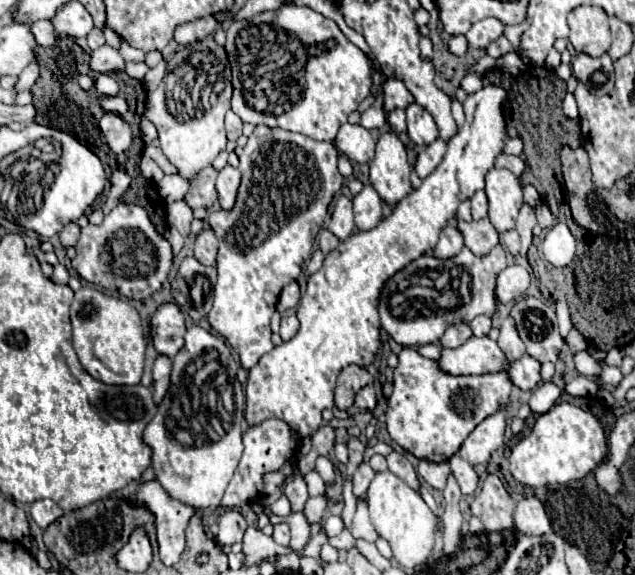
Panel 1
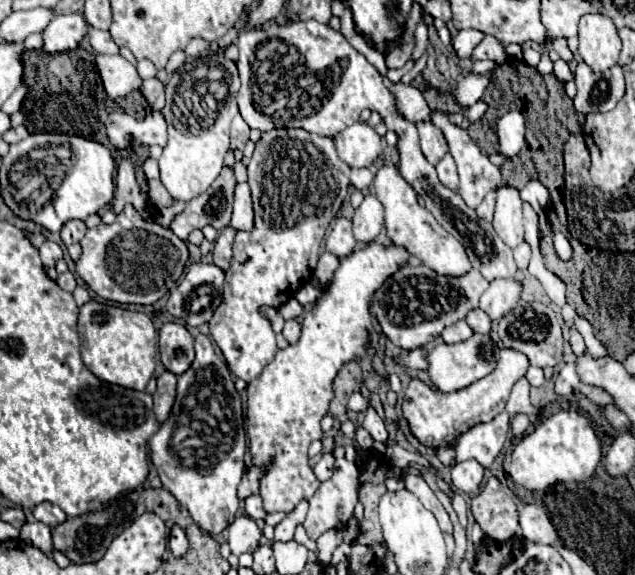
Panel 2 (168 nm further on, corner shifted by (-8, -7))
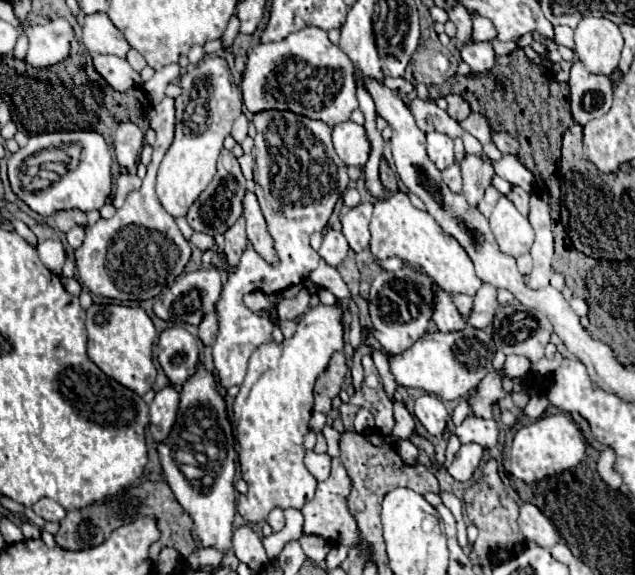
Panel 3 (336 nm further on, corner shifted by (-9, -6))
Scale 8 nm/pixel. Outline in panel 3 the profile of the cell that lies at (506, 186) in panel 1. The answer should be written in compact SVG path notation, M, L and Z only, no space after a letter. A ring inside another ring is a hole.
M504 195L498 199L494 213L490 215L490 229L504 253L518 257L530 251L530 245L534 241L532 225Z

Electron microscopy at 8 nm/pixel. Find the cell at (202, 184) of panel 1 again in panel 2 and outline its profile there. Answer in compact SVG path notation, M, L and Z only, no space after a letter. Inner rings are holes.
M223 166L217 180L211 184L207 194L201 194L193 198L181 216L177 216L171 224L171 230L181 238L187 240L187 234L195 228L203 228L211 224L215 230L223 230L231 222L231 210L233 210L233 192L235 192L237 180L233 174L233 168Z

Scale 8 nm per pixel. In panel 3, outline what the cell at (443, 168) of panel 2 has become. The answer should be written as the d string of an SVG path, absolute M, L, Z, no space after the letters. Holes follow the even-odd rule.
M458 163L446 167L446 169L442 171L442 179L446 181L446 185L448 185L454 193L460 193L460 189L462 189L462 179L460 179L460 167L458 167Z

